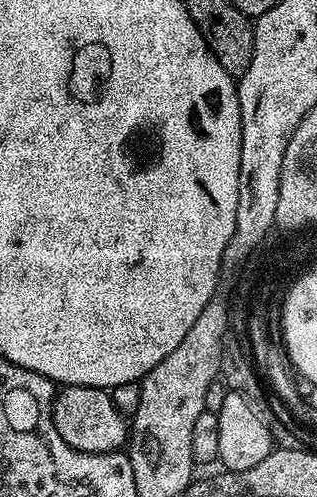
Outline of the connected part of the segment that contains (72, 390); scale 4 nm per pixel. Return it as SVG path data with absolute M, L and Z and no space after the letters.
M61 386L53 399L53 419L59 436L79 452L112 454L126 445L130 423L121 409L113 403L109 390L97 386Z

